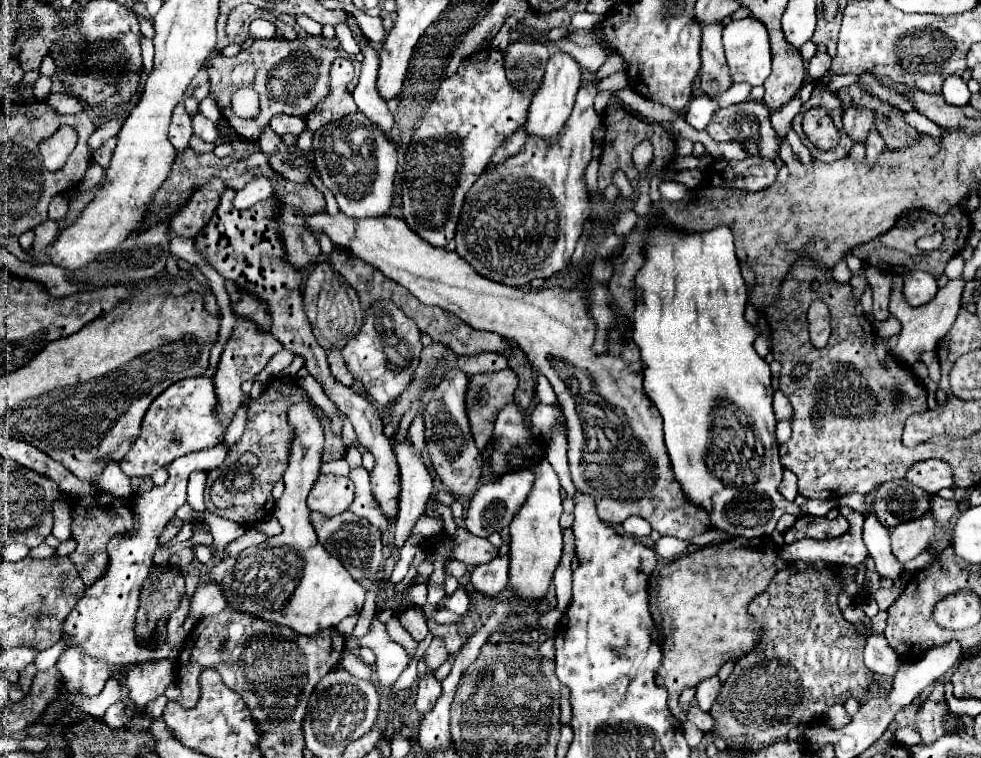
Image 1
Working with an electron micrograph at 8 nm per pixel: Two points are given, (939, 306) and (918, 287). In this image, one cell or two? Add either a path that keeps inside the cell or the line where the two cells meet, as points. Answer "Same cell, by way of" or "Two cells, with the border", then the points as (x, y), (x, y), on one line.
Two cells, with the border (903, 276), (904, 295), (906, 296), (906, 301), (912, 307), (921, 307), (929, 303), (937, 295), (939, 289)

